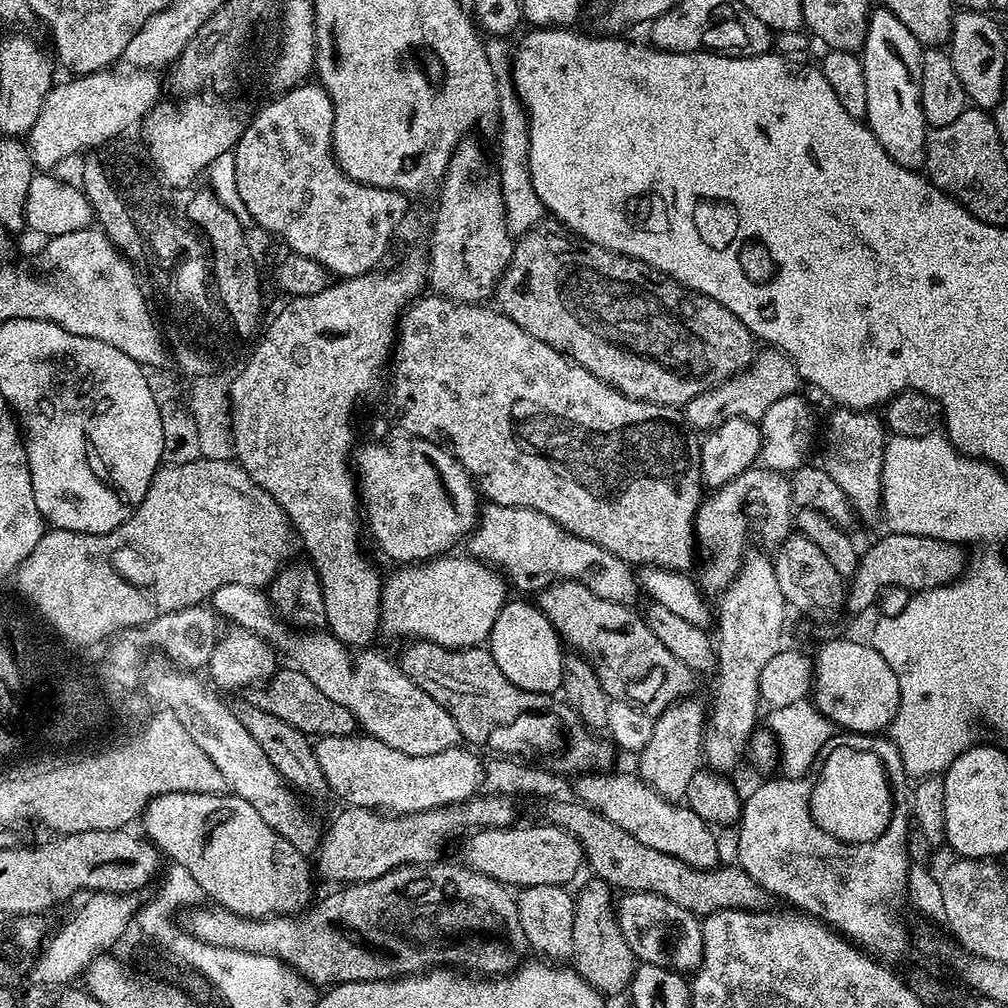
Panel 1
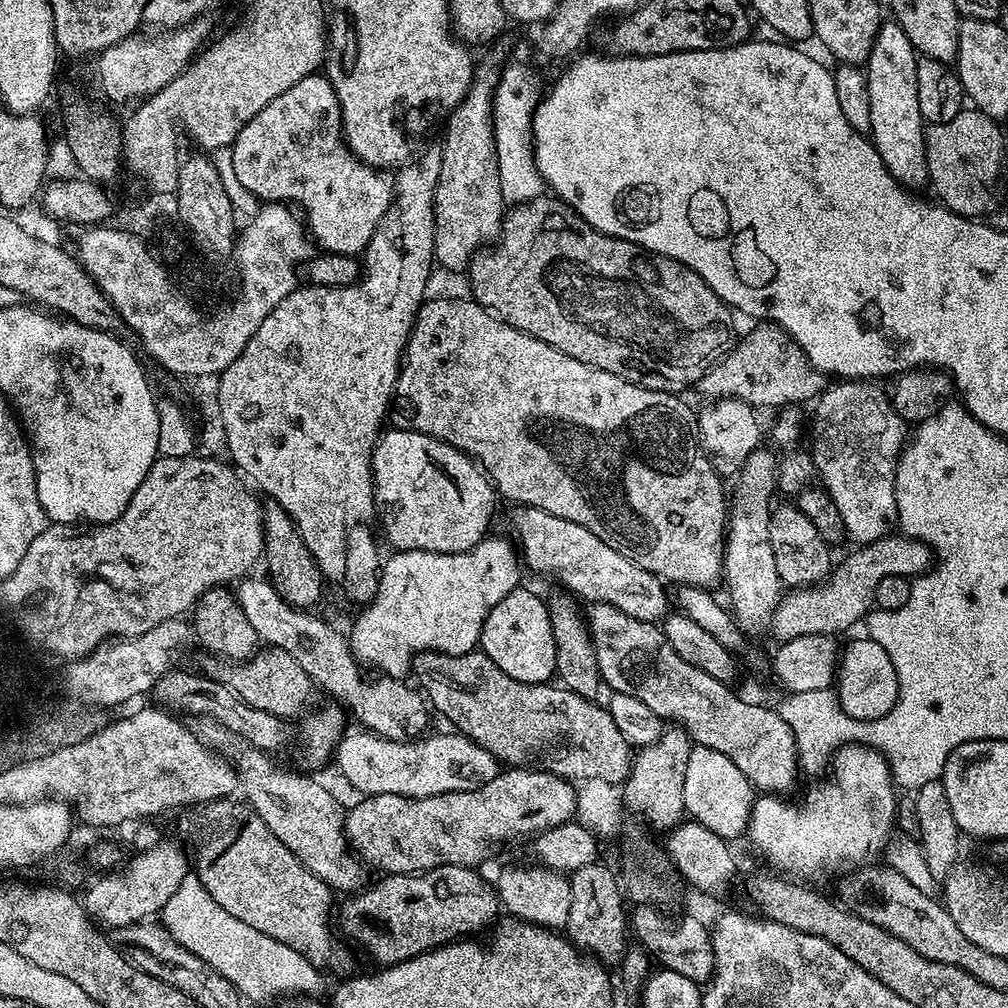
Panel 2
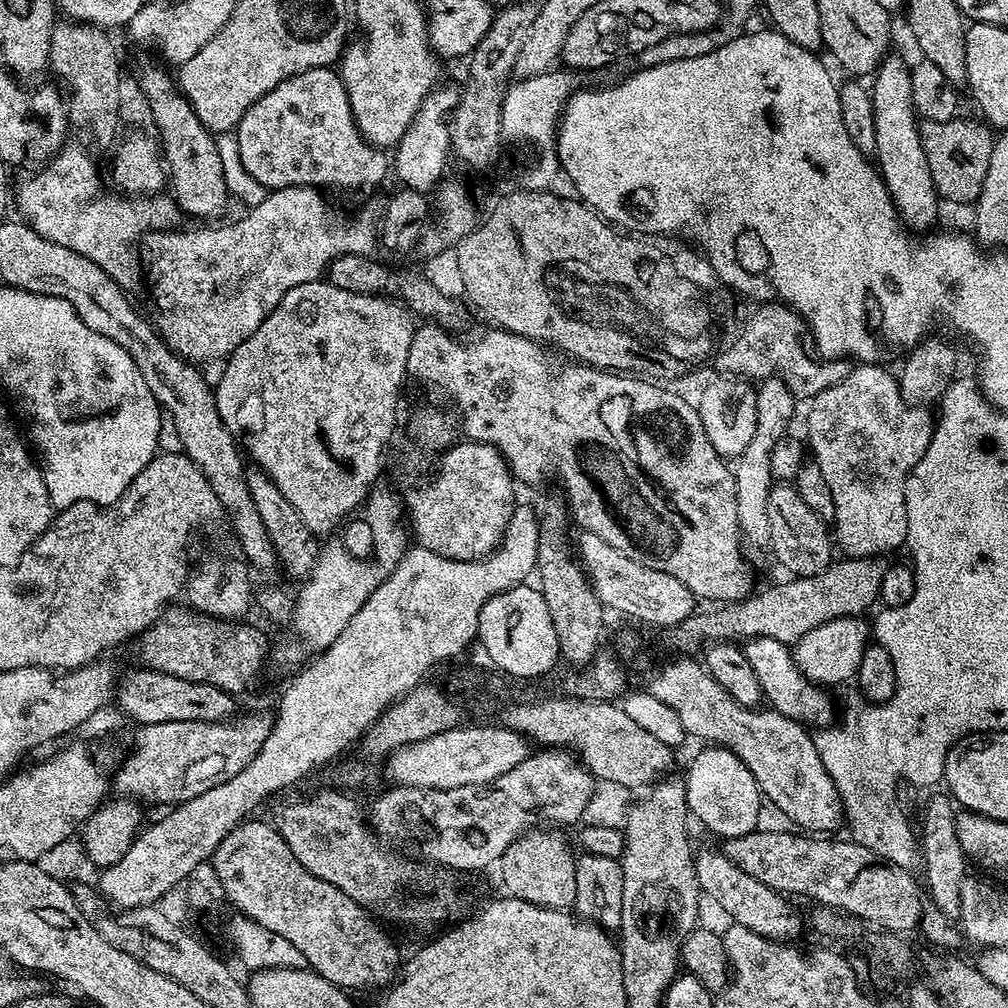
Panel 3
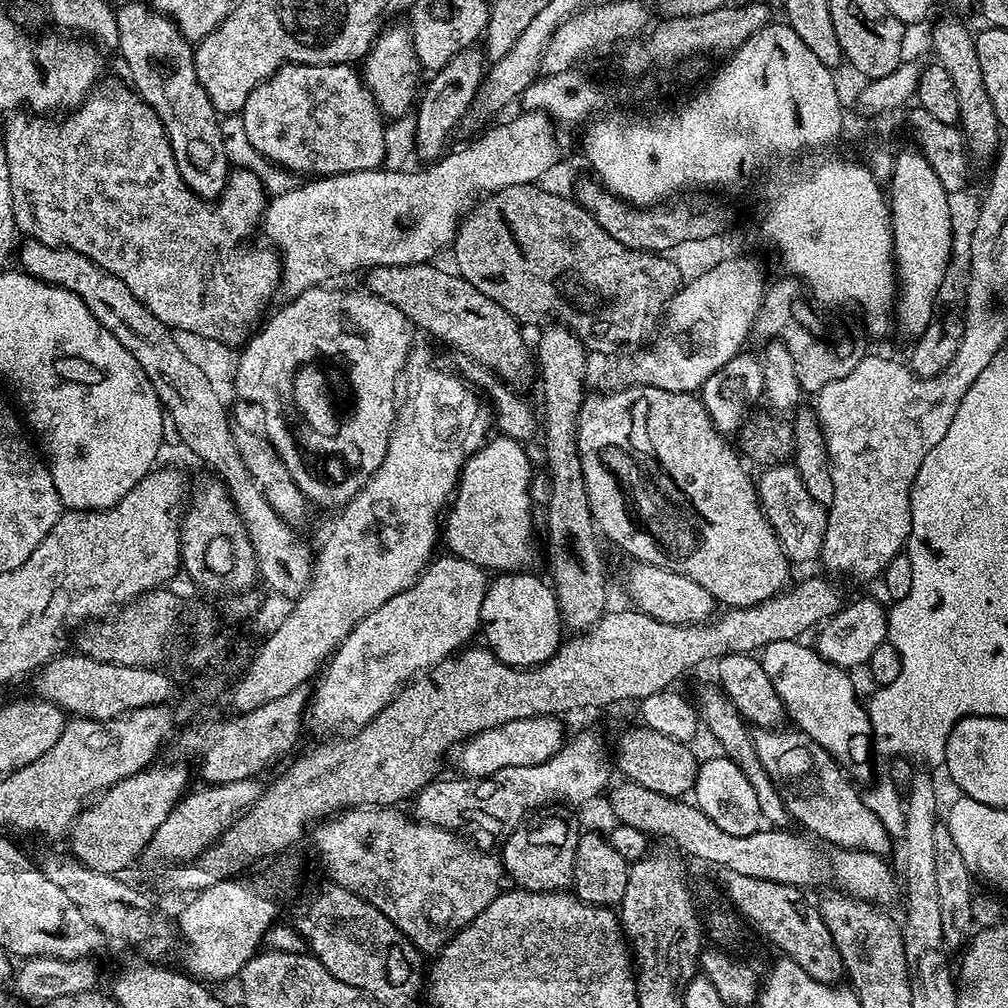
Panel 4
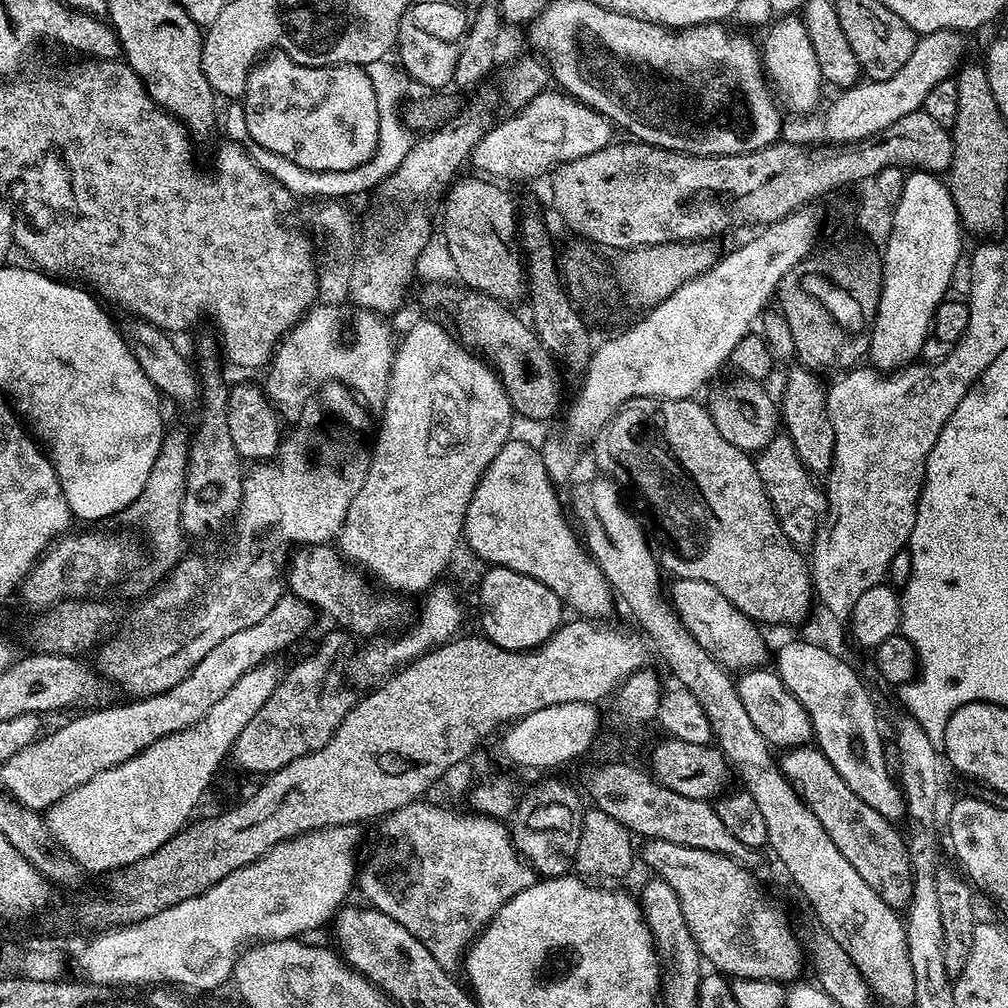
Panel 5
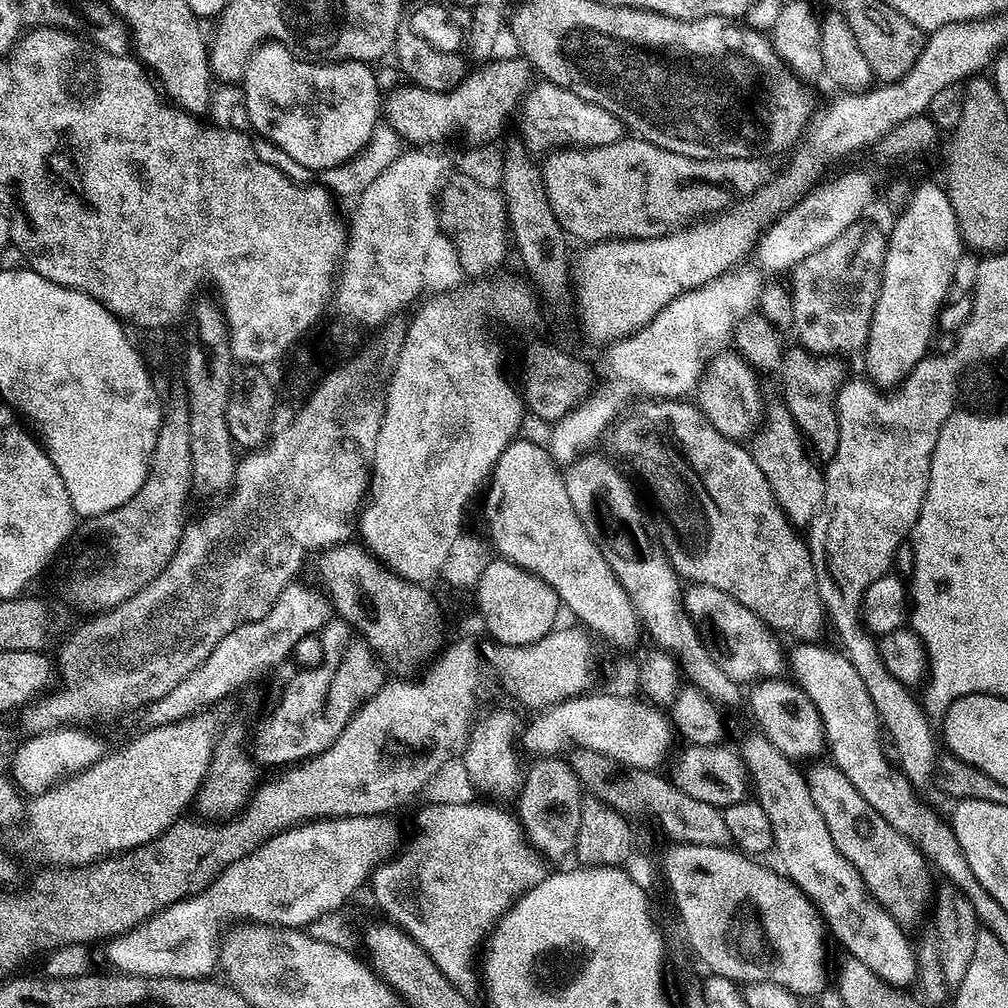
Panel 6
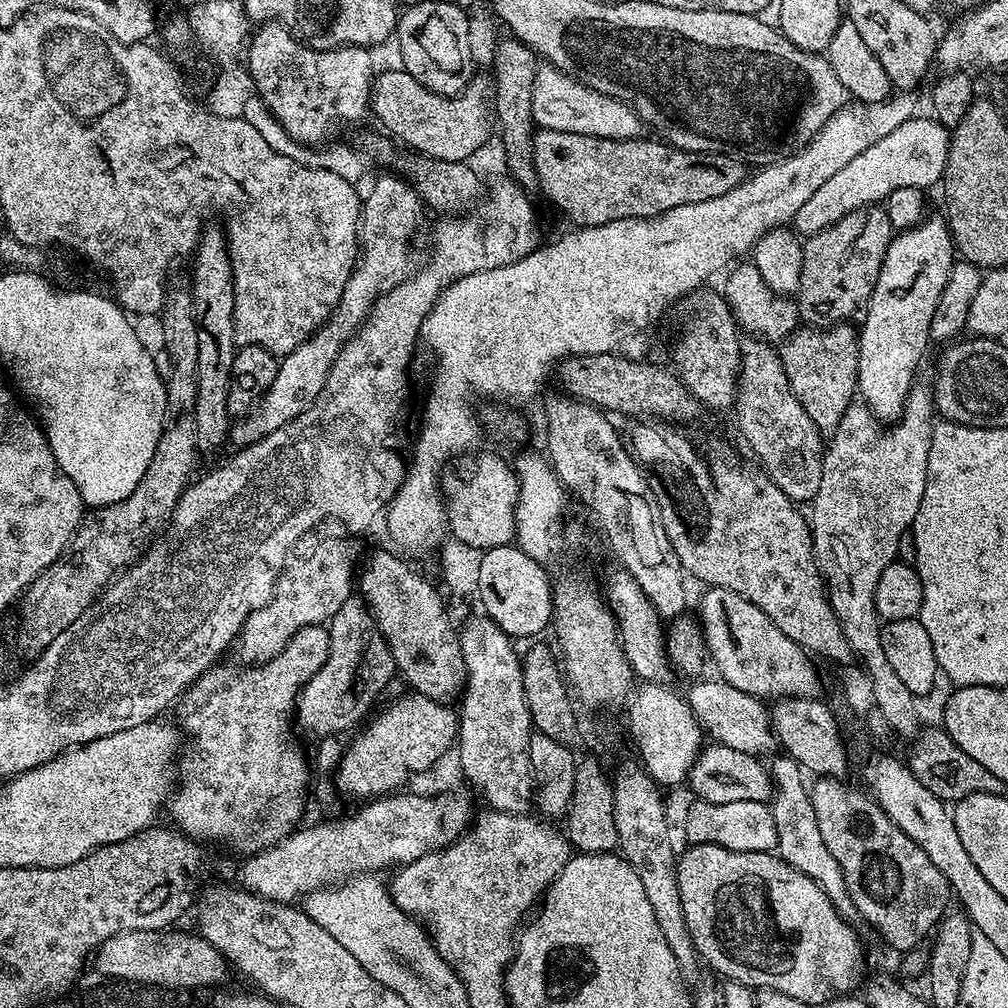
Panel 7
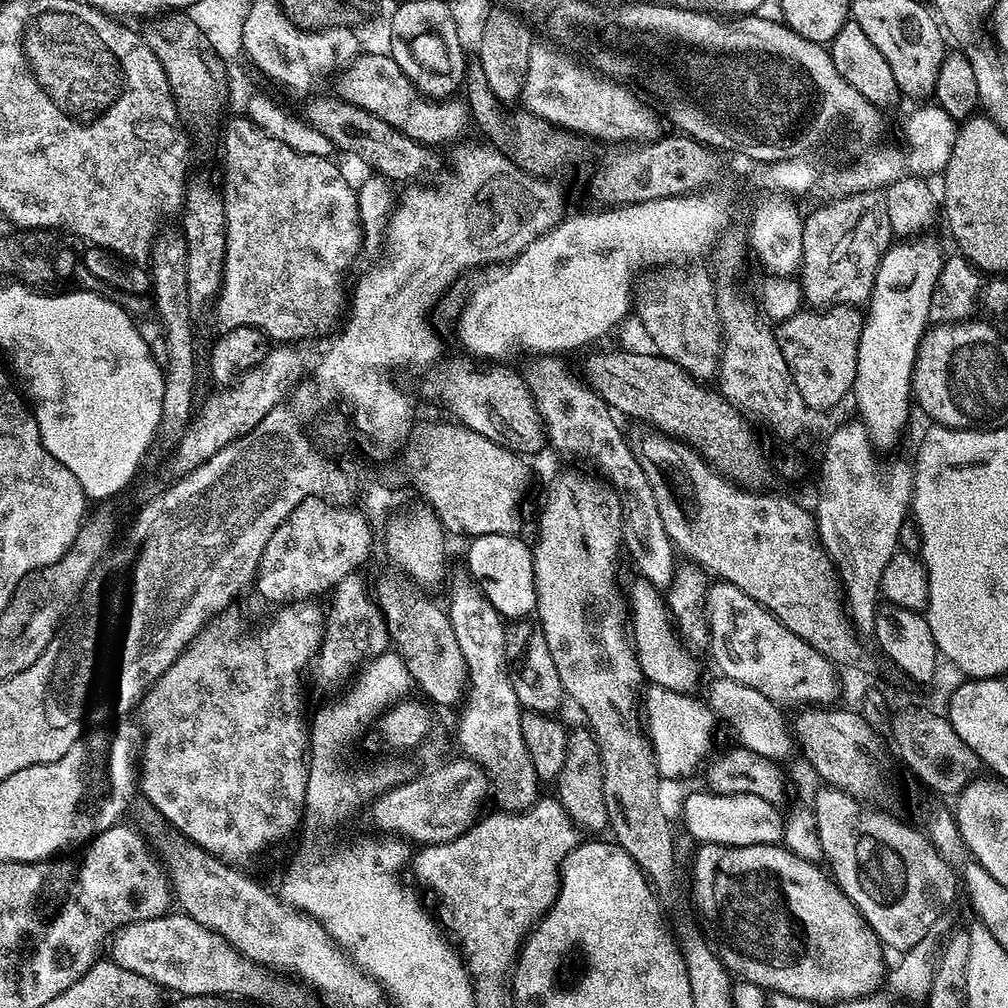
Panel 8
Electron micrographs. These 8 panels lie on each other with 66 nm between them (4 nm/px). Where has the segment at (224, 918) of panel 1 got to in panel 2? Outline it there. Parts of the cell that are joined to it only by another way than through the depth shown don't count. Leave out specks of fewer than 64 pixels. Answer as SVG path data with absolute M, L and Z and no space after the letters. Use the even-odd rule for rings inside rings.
M443 864L428 872L385 875L373 888L365 887L345 899L339 931L344 931L353 945L361 944L365 954L380 966L400 964L453 940L475 937L483 928L491 929L502 912L497 889L476 872L472 866Z

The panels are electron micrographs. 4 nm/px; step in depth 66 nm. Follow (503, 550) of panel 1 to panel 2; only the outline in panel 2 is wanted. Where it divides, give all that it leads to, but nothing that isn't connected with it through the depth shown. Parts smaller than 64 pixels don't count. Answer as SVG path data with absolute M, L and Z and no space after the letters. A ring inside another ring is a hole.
M520 506L515 511L516 517L512 520L516 527L514 540L527 571L529 568L532 572L553 576L566 584L581 601L609 604L622 610L622 614L630 614L630 618L660 622L669 615L670 596L664 593L665 581L652 572L642 570L631 555L628 557L615 552L603 535L591 533L584 524L558 518L541 508Z

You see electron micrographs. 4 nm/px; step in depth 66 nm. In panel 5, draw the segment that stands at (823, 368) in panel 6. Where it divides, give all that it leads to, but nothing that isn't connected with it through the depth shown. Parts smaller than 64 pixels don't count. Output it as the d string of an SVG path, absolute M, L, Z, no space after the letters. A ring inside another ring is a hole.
M795 366L788 372L788 377L784 380L784 401L780 404L780 412L784 415L782 418L783 431L794 442L794 450L798 454L798 458L802 458L802 466L806 466L806 470L812 473L813 477L827 477L828 471L832 468L834 462L834 446L836 439L834 438L834 426L828 417L828 388L819 380L817 373L813 369L803 366Z

